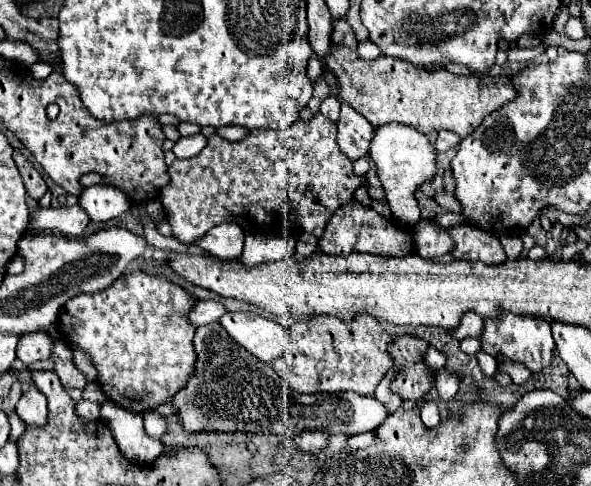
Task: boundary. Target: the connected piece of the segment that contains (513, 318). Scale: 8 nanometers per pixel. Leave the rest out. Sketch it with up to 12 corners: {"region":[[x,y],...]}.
{"region":[[502,313],[484,319],[482,351],[530,371],[550,365],[550,323]]}

